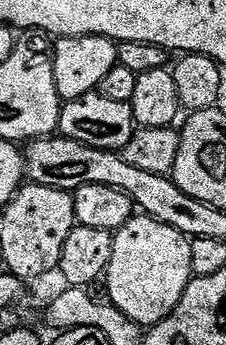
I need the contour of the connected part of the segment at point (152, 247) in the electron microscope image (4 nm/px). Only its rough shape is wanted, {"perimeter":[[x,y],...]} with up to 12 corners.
{"perimeter":[[142,213],[114,232],[106,298],[150,329],[191,283],[191,239]]}

